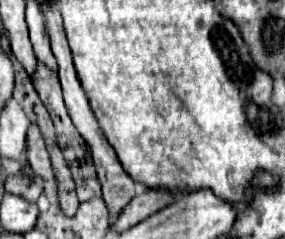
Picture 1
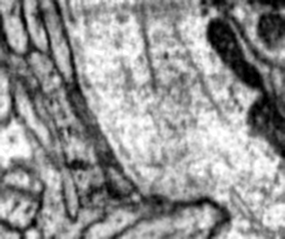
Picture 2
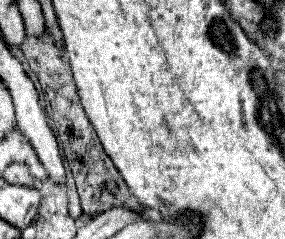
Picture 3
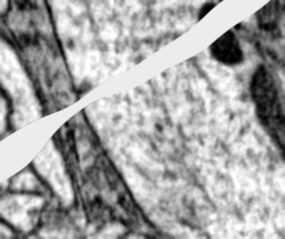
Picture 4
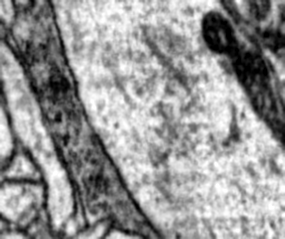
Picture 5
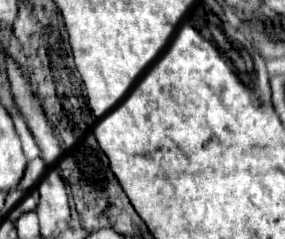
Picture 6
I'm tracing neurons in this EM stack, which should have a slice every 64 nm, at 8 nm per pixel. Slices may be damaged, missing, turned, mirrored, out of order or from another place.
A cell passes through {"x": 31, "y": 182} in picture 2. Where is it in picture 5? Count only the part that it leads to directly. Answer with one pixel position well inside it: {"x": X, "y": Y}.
{"x": 20, "y": 167}

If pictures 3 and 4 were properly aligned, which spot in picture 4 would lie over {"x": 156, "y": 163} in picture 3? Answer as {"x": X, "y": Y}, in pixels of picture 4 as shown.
{"x": 163, "y": 175}

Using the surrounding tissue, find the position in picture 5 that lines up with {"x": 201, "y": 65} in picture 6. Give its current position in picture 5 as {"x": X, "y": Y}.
{"x": 212, "y": 74}

